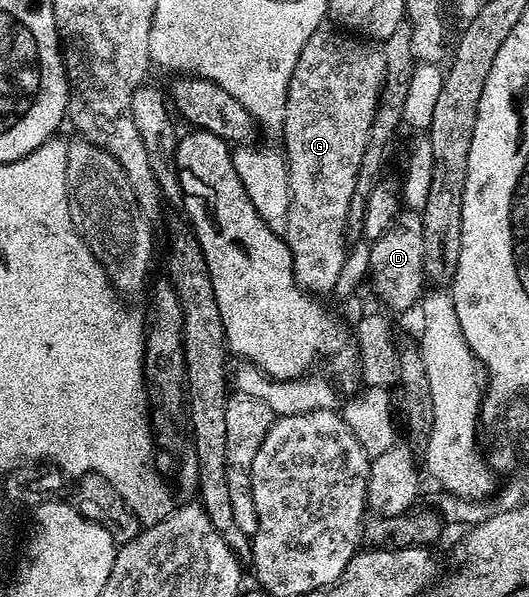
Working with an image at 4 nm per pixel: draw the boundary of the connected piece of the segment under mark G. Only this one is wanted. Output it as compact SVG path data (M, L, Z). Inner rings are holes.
M328 28L314 32L311 40L303 44L303 52L295 64L295 72L291 72L287 92L283 150L289 164L291 204L283 237L293 253L293 269L297 272L297 281L310 292L332 291L343 269L347 253L345 229L351 226L351 198L355 196L355 184L363 164L363 154L369 144L369 133L381 99L381 90L385 87L385 73L388 71L384 49L376 41L349 32L342 33Z

